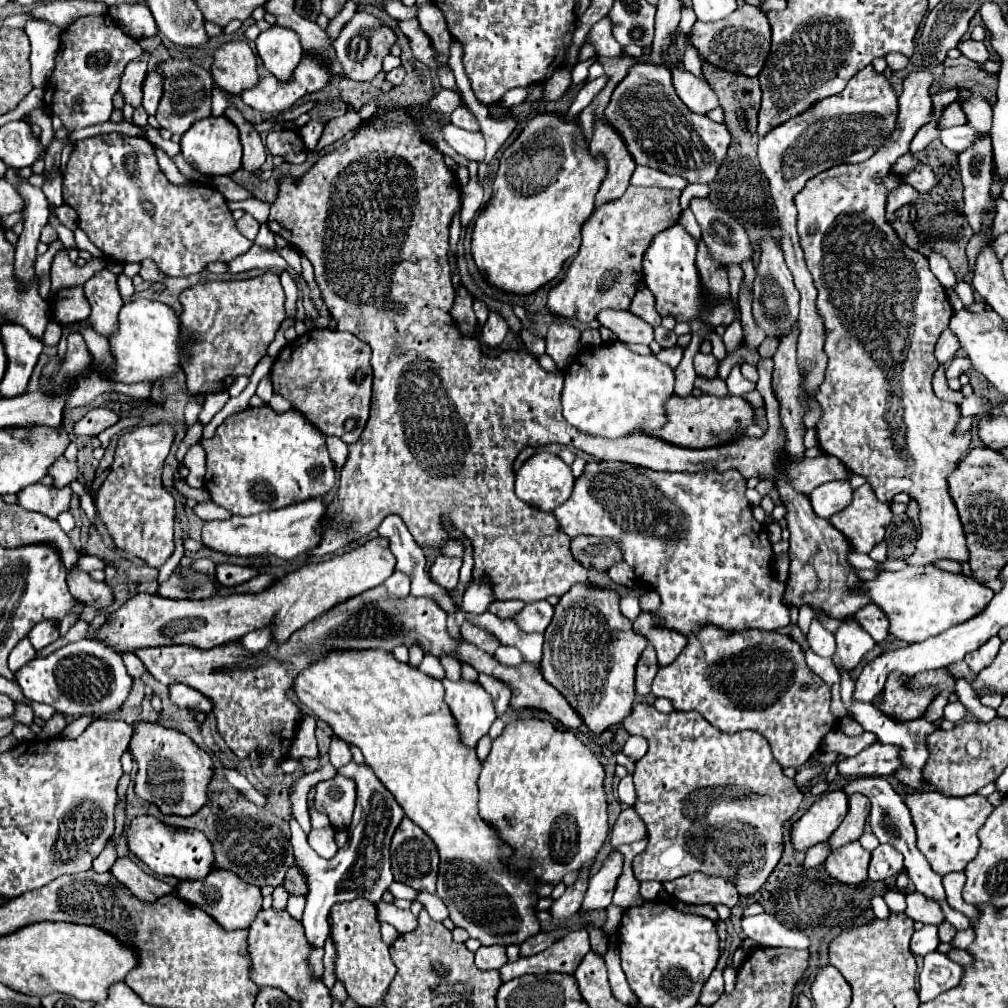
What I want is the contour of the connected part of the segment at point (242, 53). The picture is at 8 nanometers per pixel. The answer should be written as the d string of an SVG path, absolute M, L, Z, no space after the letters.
M230 41L214 51L210 65L214 83L232 95L240 95L244 89L254 87L258 81L256 55L246 41Z

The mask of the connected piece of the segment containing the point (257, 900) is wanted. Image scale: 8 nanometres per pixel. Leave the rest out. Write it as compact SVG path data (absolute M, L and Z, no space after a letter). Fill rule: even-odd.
M214 869L208 877L200 881L180 881L176 895L182 897L186 903L200 907L210 917L214 917L224 929L236 931L236 929L248 929L258 911L262 909L262 893L258 885L252 885L238 877L236 873Z

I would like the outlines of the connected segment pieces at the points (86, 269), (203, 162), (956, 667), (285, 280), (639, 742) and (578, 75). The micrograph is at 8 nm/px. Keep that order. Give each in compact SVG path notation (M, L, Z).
M68 251L58 253L58 257L54 257L54 265L50 269L50 275L52 275L52 293L50 295L56 295L56 291L60 291L64 287L84 285L96 271L102 271L104 267L106 267L104 259L92 259L84 267L78 267L76 263L70 261Z
M222 115L208 117L194 123L180 139L184 159L200 173L216 177L216 175L232 175L242 167L242 145L238 139L238 129Z
M960 661L960 663L954 663L954 665L948 665L946 667L948 669L948 673L954 677L954 679L966 679L970 685L972 685L972 681L974 681L974 673L970 671L970 667L964 663L964 661Z
M286 271L280 275L280 279L282 279L282 287L286 291L286 319L294 319L296 317L296 299L298 299L296 283Z
M632 735L632 737L628 737L622 753L624 753L626 757L630 757L632 761L638 761L638 759L642 759L642 755L646 753L646 749L648 749L648 743L644 741L644 737Z
M597 55L586 59L586 61L580 61L578 67L574 67L574 71L572 71L572 85L580 85L588 77L588 67L596 61L596 58Z

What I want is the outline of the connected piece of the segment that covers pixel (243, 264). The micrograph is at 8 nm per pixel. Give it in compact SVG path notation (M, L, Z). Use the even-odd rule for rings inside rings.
M252 245L250 253L238 255L234 261L228 263L230 273L240 273L240 271L250 271L250 269L280 269L284 271L288 263L280 257L276 249Z

